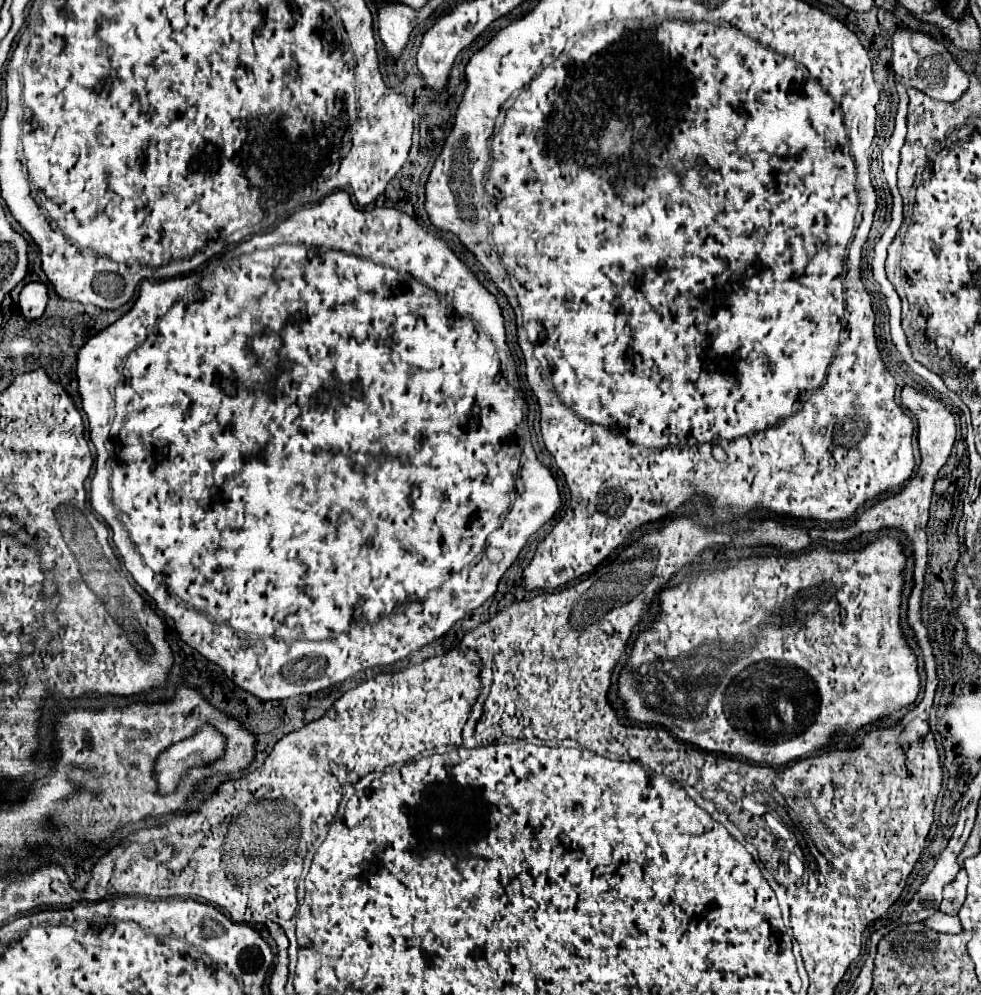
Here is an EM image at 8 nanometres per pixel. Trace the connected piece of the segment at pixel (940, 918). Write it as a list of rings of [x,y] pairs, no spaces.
[[[936,911],[932,917],[928,917],[924,921],[926,927],[930,929],[936,929],[940,933],[960,933],[962,931],[962,923],[958,917],[950,917],[950,915],[944,915],[942,911]]]

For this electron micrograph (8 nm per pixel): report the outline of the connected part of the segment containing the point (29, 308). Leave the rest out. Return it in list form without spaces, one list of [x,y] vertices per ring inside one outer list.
[[[30,281],[20,291],[20,311],[26,319],[42,317],[48,305],[48,285],[40,281]]]

